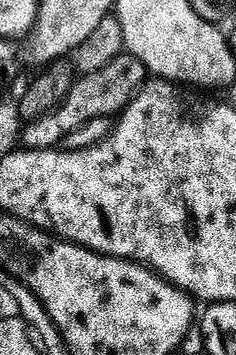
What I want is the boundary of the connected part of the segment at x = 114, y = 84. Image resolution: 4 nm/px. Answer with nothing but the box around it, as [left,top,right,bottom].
[23,56,147,150]

